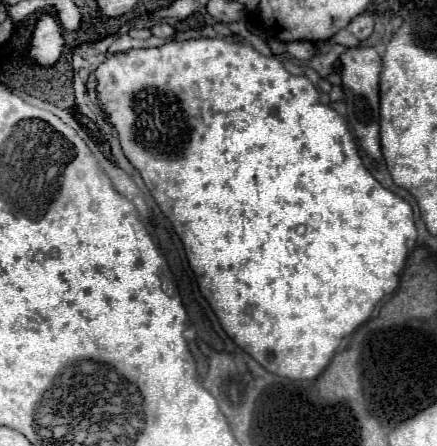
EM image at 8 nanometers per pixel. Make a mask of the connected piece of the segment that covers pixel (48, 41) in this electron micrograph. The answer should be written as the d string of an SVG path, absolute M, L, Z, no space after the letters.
M40 16L36 30L32 34L32 42L28 48L28 56L36 64L54 64L64 48L64 38L62 38L62 28L56 16Z

